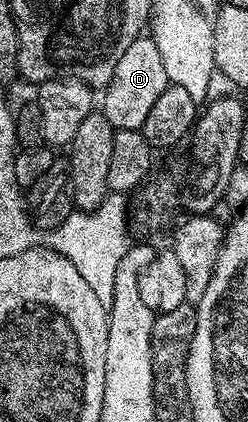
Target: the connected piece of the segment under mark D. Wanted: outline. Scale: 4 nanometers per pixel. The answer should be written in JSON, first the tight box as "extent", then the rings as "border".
{"extent":[100,34,170,130],"border":[[[143,34],[132,42],[132,46],[128,46],[128,50],[124,50],[120,62],[116,62],[110,83],[100,96],[100,111],[116,130],[140,130],[152,106],[156,106],[156,98],[160,98],[160,94],[164,94],[170,85],[156,42],[151,35]]]}

